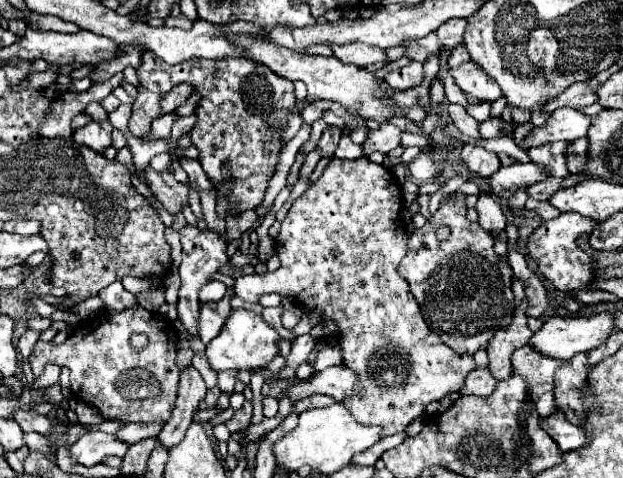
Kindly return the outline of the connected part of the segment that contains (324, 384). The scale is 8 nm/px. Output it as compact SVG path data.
M341 365L339 367L329 367L321 373L311 375L305 381L299 381L299 383L291 385L287 391L277 395L277 399L289 397L289 401L301 401L301 399L307 399L315 393L323 393L323 395L331 395L335 401L343 401L345 397L353 395L355 381L357 381L357 377L351 369L341 367Z

